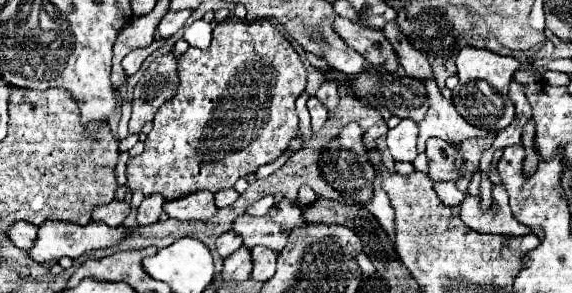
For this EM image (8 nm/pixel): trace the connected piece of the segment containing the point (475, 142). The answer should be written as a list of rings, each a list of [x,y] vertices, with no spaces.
[[[489,133],[487,137],[473,137],[473,139],[467,139],[461,143],[461,153],[463,153],[463,159],[467,163],[467,169],[471,169],[471,173],[475,173],[479,169],[479,159],[483,155],[483,151],[491,149],[493,141],[495,141],[497,133]]]

